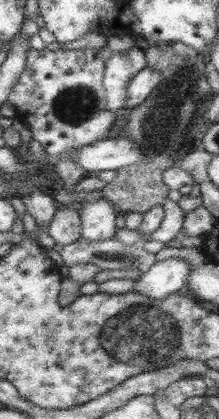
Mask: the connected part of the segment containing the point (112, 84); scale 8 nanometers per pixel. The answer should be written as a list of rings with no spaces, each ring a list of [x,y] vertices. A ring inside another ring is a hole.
[[[136,46],[121,53],[111,54],[106,60],[101,81],[106,94],[106,110],[114,112],[124,106],[124,95],[129,79],[145,67],[143,49]]]

